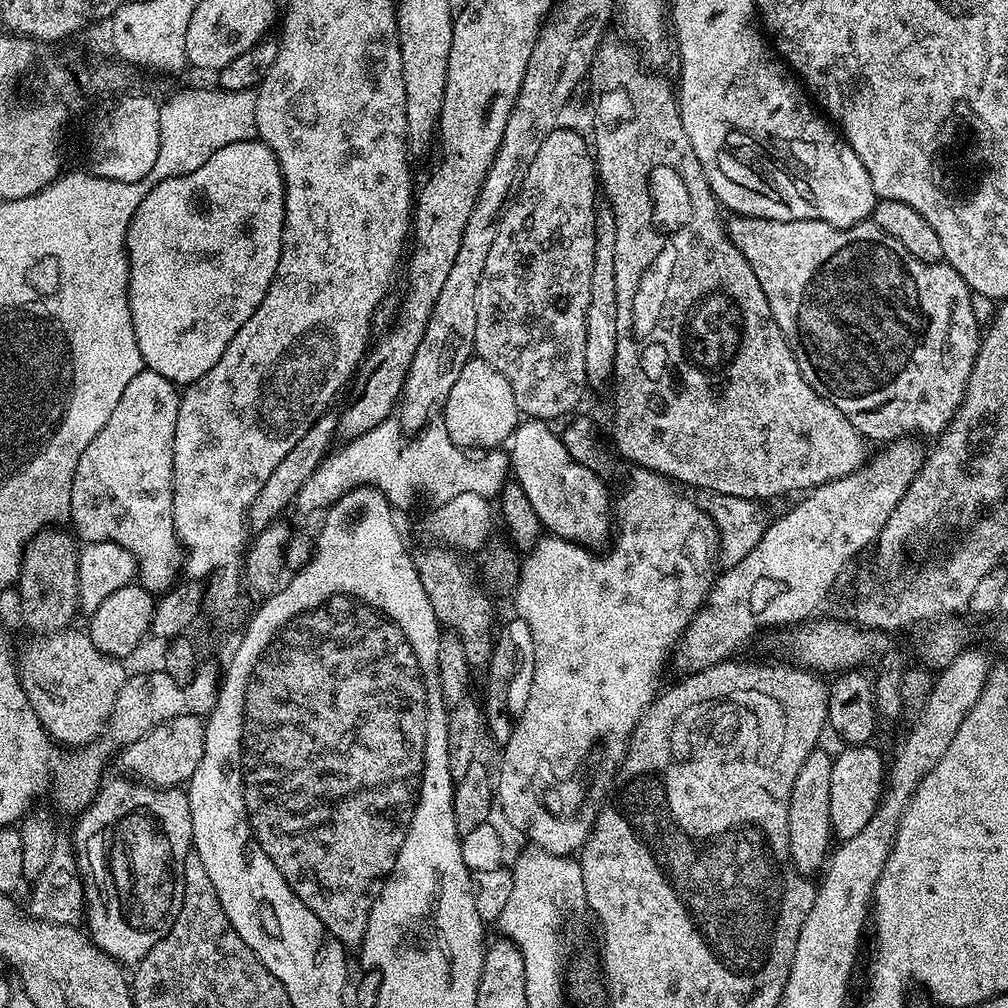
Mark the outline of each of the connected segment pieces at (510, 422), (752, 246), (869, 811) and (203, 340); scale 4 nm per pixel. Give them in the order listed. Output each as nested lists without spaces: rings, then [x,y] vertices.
[[[468,360],[442,409],[442,423],[446,426],[448,437],[465,450],[496,450],[507,441],[508,435],[521,420],[522,413],[514,402],[510,382],[506,382],[506,378],[502,378],[502,374],[498,374],[498,370],[485,360]]]
[[[732,214],[727,217],[726,231],[730,242],[734,242],[746,262],[750,262],[750,270],[754,270],[754,278],[758,278],[758,286],[762,286],[766,302],[770,302],[770,314],[774,314],[774,322],[778,322],[782,334],[788,339],[790,350],[798,362],[798,370],[802,370],[802,378],[810,382],[815,392],[830,401],[835,408],[842,410],[842,414],[850,418],[861,436],[869,441],[895,442],[912,434],[915,428],[932,436],[931,438],[939,437],[964,400],[970,370],[976,361],[982,339],[982,326],[975,320],[973,307],[970,306],[973,291],[947,262],[927,264],[914,258],[914,254],[910,254],[910,250],[906,250],[902,242],[890,238],[890,234],[871,222],[855,224],[849,228],[835,228],[833,224],[821,220],[767,220]]]
[[[871,743],[853,744],[841,747],[840,753],[835,753],[832,761],[832,773],[830,774],[830,822],[832,831],[841,841],[854,838],[865,828],[866,822],[874,818],[874,810],[879,806],[886,789],[886,760],[880,757],[880,752],[872,748]]]
[[[259,139],[239,140],[230,146],[222,146],[198,170],[194,170],[185,176],[171,176],[165,180],[157,180],[149,187],[142,202],[136,207],[132,215],[132,221],[128,224],[128,233],[124,247],[128,249],[128,301],[132,311],[132,325],[134,326],[134,338],[138,338],[138,350],[144,359],[145,369],[149,372],[162,374],[171,384],[187,386],[194,383],[206,370],[210,370],[215,362],[222,358],[226,346],[230,346],[230,339],[254,310],[262,302],[274,274],[278,270],[278,258],[282,250],[282,234],[284,233],[284,179],[280,173],[278,162],[274,154]]]

